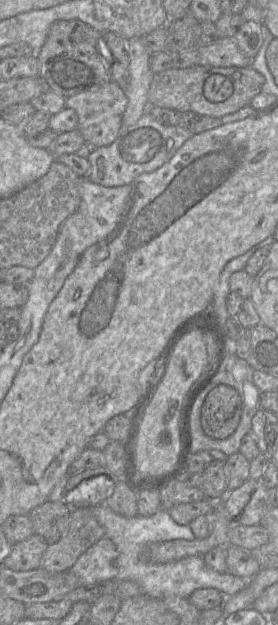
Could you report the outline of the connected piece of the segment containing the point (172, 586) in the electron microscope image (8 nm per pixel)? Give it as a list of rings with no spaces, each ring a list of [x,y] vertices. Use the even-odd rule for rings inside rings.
[[[105,504],[89,506],[93,515],[105,530],[105,537],[109,538],[118,550],[117,576],[115,579],[136,582],[145,595],[162,599],[165,596],[176,595],[188,598],[191,593],[200,588],[214,588],[224,597],[230,597],[243,590],[248,579],[234,576],[231,573],[217,572],[206,566],[203,556],[194,555],[168,563],[147,563],[140,560],[142,547],[154,542],[176,539],[194,540],[189,525],[179,525],[169,515],[168,510],[160,508],[151,516],[124,517],[112,511]]]

